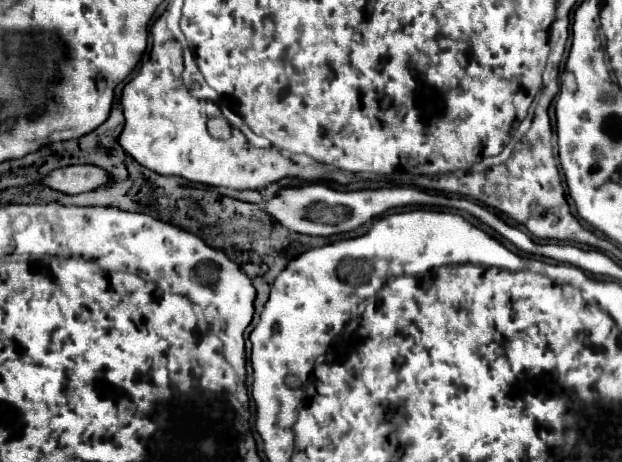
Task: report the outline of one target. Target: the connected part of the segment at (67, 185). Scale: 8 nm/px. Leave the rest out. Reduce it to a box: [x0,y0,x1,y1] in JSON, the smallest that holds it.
[42,164,108,194]

